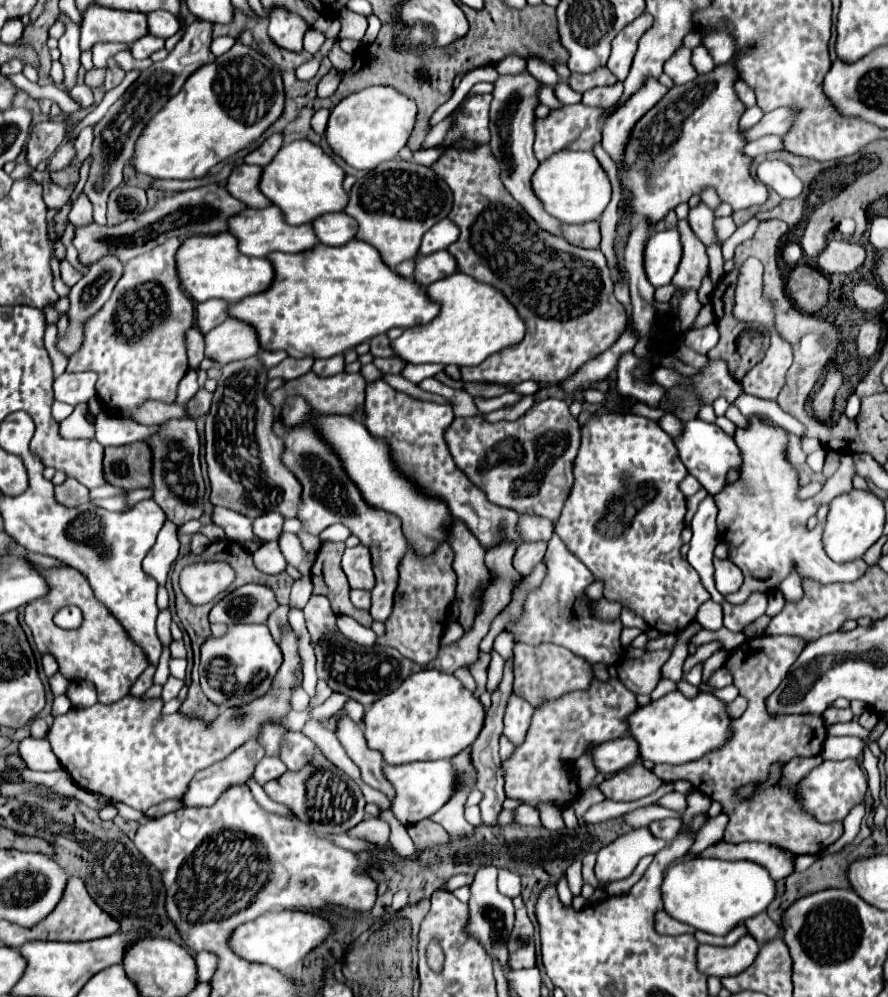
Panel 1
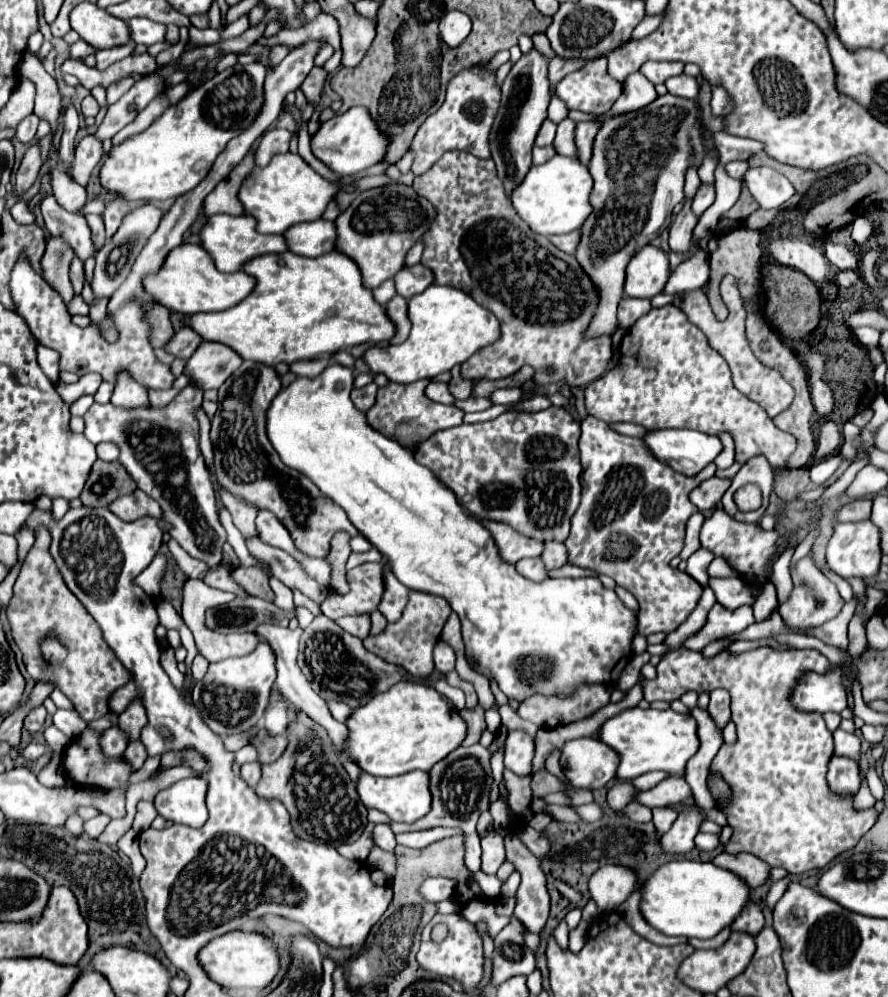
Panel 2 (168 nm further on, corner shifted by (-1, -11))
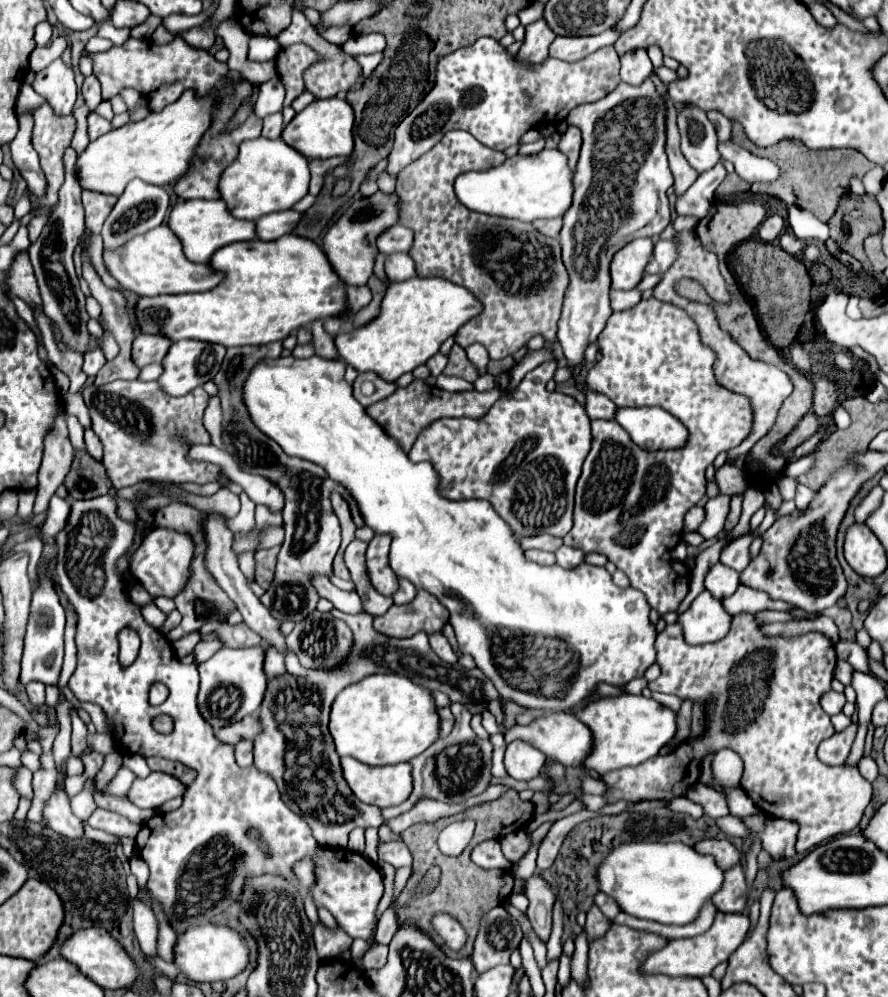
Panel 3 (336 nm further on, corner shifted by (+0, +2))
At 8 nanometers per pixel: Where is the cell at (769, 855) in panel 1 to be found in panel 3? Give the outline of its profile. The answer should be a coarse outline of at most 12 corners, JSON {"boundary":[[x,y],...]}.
{"boundary":[[726,838],[702,840],[694,848],[712,854],[720,866],[736,866],[742,858]]}

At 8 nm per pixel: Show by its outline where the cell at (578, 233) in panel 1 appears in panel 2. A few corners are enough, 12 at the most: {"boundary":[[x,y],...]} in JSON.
{"boundary":[[579,233],[549,237],[557,249],[573,255]]}

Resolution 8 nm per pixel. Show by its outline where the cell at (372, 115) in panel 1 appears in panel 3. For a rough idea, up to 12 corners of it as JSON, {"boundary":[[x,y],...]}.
{"boundary":[[314,100],[282,140],[306,158],[350,156],[354,110]]}

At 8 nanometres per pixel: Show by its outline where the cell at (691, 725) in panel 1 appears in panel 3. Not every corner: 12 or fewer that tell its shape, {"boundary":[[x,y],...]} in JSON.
{"boundary":[[620,694],[576,716],[594,734],[600,776],[656,756],[678,714]]}

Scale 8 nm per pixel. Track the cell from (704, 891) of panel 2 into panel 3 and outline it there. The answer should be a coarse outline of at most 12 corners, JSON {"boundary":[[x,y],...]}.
{"boundary":[[682,842],[622,844],[600,890],[630,916],[692,924],[724,886]]}

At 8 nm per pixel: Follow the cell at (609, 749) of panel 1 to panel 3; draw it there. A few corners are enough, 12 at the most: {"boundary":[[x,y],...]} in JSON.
{"boundary":[[564,712],[514,726],[506,744],[530,742],[566,768],[586,768],[594,736]]}

